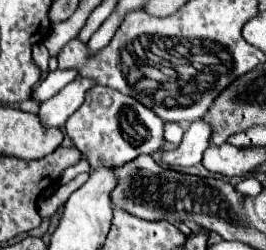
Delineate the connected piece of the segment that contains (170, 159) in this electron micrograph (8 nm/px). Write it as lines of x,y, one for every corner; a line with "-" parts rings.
197,119
187,127
185,141
181,141
179,147
161,151
161,163
165,167
197,165
203,159
203,151
209,147
209,139
211,139
211,125
205,123
203,119

